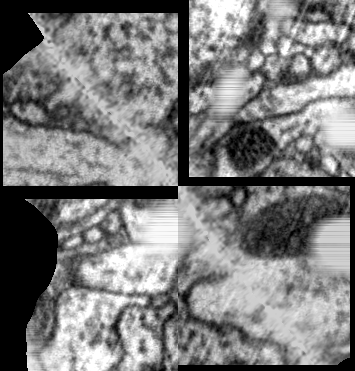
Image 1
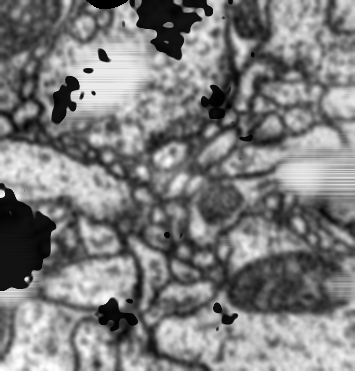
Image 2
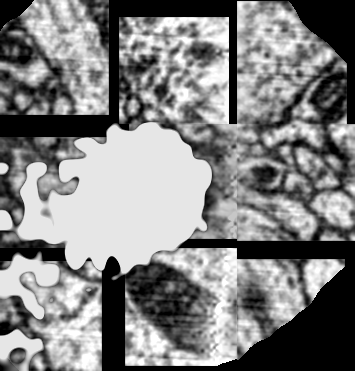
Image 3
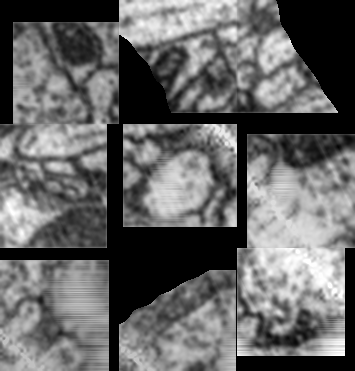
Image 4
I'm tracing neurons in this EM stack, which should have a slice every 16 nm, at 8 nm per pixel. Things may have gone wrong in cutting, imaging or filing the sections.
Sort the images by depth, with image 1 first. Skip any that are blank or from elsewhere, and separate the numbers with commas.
1, 2, 3, 4

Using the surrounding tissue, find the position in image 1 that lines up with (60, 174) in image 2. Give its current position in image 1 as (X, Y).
(95, 160)

